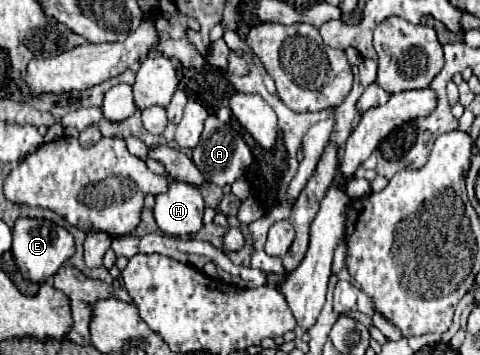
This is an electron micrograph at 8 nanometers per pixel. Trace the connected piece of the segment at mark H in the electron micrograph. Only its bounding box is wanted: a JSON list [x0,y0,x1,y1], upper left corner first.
[154,182,204,236]

